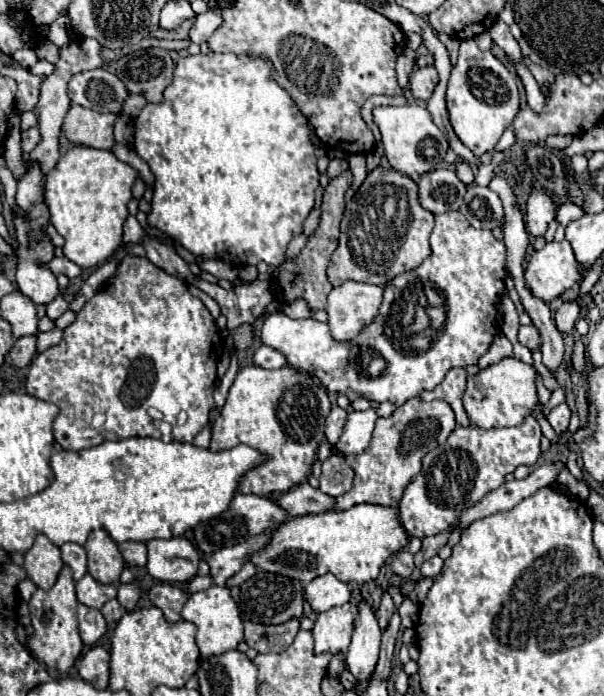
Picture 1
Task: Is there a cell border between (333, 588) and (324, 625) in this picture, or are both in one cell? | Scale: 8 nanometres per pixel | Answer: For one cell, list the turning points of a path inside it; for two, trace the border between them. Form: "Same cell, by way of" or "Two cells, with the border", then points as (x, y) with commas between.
Two cells, with the border (318, 614), (325, 613), (325, 611), (329, 611), (329, 609), (332, 609), (333, 607), (344, 605), (345, 603), (347, 603), (351, 596), (352, 587)

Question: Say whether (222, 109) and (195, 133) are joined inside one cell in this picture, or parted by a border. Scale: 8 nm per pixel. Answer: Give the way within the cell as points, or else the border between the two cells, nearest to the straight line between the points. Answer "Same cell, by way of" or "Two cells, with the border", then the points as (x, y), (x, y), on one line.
Same cell, by way of (207, 126)

